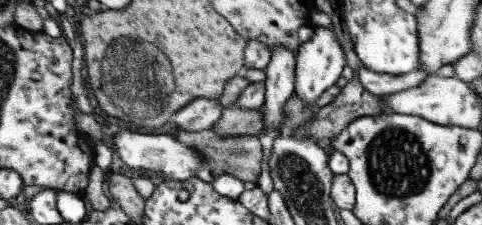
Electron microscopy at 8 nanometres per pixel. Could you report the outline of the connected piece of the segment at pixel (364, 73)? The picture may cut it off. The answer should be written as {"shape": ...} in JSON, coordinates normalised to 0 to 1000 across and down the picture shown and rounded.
{"shape":[[[751,293],[739,311],[739,342],[743,342],[747,378],[768,418],[784,431],[788,422],[817,418],[855,382],[867,382],[888,333],[876,307],[863,307],[842,329],[826,329],[826,338],[772,320],[772,311]]]}

